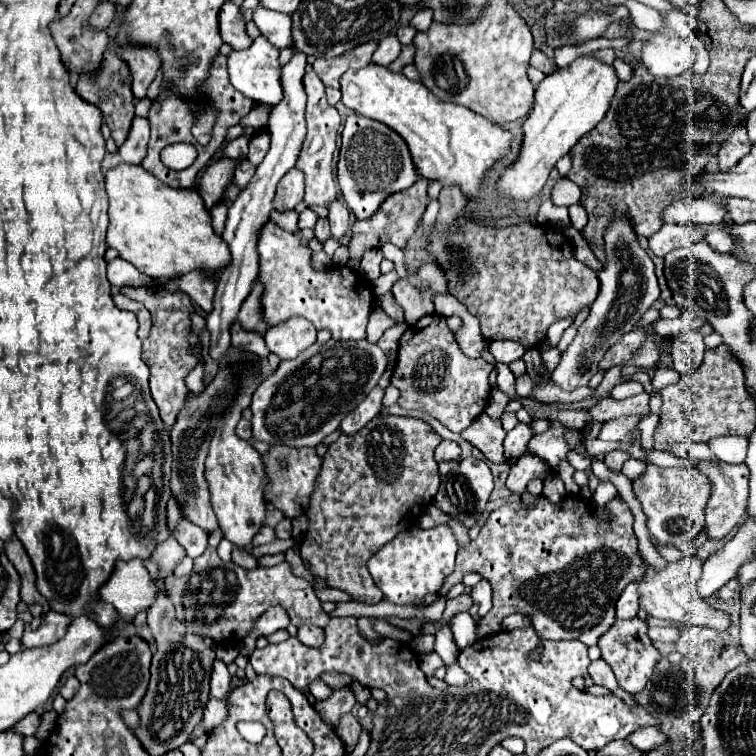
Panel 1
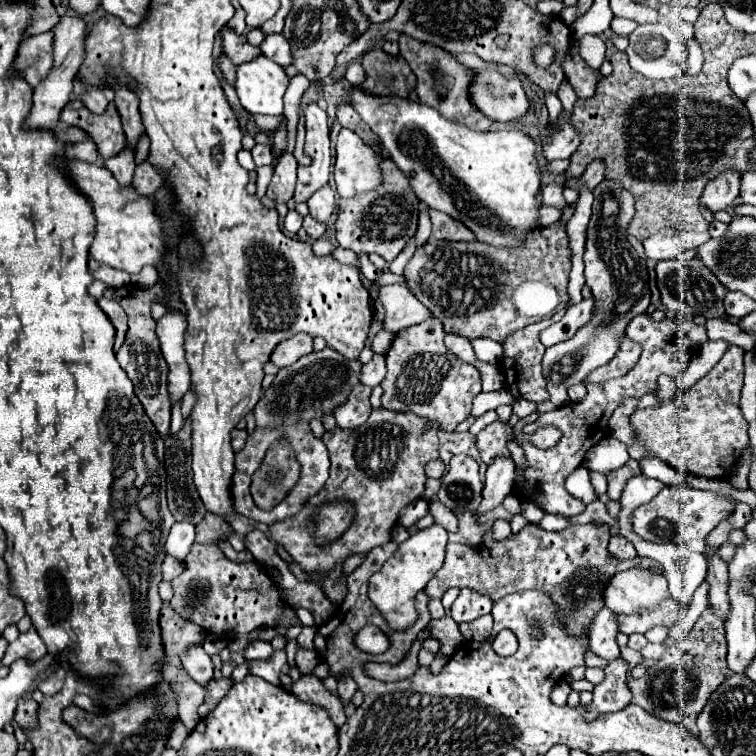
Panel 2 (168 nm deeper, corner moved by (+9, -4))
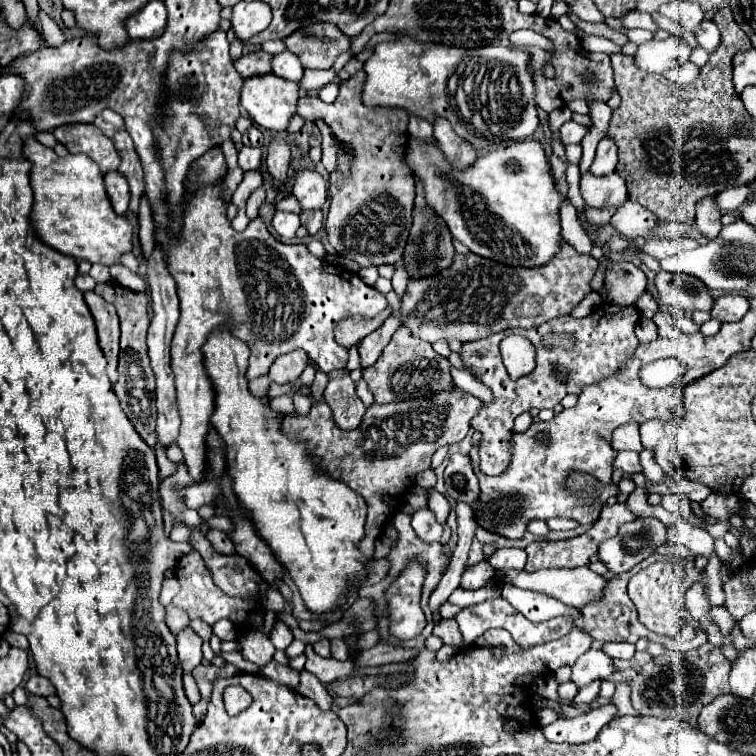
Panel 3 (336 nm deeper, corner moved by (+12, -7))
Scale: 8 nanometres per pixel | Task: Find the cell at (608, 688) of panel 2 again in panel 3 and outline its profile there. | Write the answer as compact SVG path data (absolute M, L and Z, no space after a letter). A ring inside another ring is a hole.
M612 703L600 705L574 719L558 719L544 727L544 735L554 743L588 743L596 739L598 731L616 717L618 709Z

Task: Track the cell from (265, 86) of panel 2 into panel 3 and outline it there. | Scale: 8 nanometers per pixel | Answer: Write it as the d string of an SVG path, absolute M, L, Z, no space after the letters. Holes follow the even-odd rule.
M274 73L244 79L240 105L252 121L270 131L284 131L296 113L298 83L280 79Z

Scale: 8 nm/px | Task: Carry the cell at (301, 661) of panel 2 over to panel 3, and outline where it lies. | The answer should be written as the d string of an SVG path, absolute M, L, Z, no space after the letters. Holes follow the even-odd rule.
M306 669L300 671L300 687L298 691L304 697L310 697L322 711L330 711L332 709L332 695L328 693L328 689L318 681L318 677Z

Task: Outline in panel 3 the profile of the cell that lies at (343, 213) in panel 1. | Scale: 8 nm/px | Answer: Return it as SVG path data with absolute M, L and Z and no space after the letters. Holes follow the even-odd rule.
M302 169L296 175L296 183L294 183L294 195L300 201L302 209L322 209L326 203L326 181L316 173L316 171L308 171Z

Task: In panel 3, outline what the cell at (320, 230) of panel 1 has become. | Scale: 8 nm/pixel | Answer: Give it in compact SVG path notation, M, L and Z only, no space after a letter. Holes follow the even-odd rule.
M302 211L300 213L300 221L308 229L310 235L316 235L322 229L324 215L322 215L322 211Z

